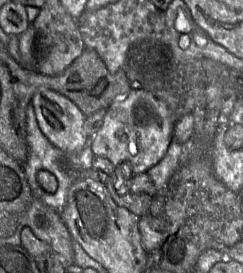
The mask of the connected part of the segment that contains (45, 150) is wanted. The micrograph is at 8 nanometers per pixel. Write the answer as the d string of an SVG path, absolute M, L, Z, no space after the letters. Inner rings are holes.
M29 103L26 109L26 126L28 157L22 167L31 188L33 198L37 198L44 202L47 206L61 212L66 205L69 189L76 181L76 173L78 170L92 168L92 159L94 154L91 150L90 137L86 142L86 145L78 153L67 153L60 150L47 139L39 128L32 103ZM40 170L46 170L55 176L58 186L54 193L46 192L38 183L37 173Z

